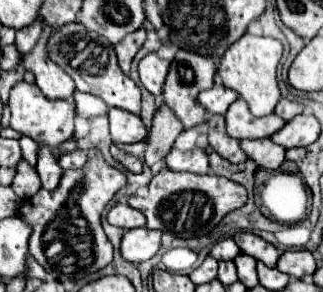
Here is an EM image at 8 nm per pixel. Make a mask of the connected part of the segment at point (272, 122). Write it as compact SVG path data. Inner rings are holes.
M238 98L226 112L226 132L236 140L268 138L284 124L286 122L276 114L268 114L262 118L252 116L252 112L248 110L248 104L242 98Z

